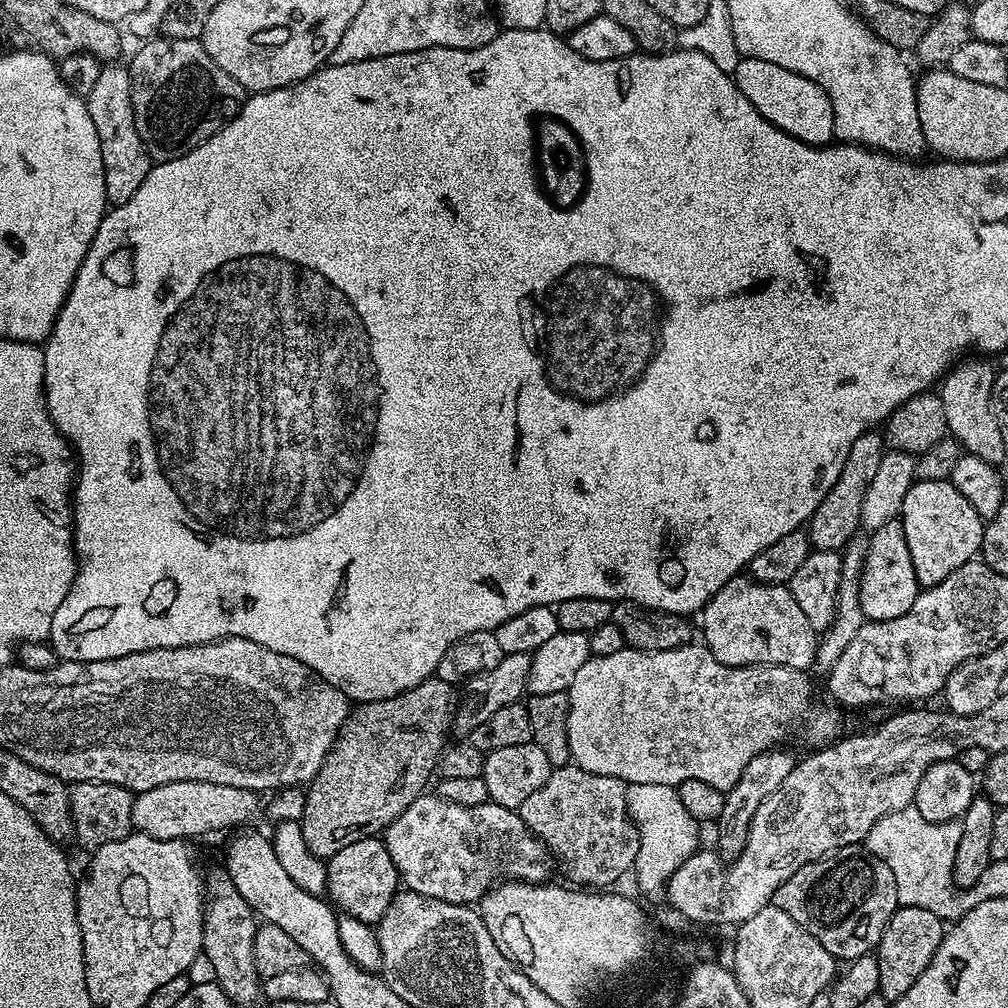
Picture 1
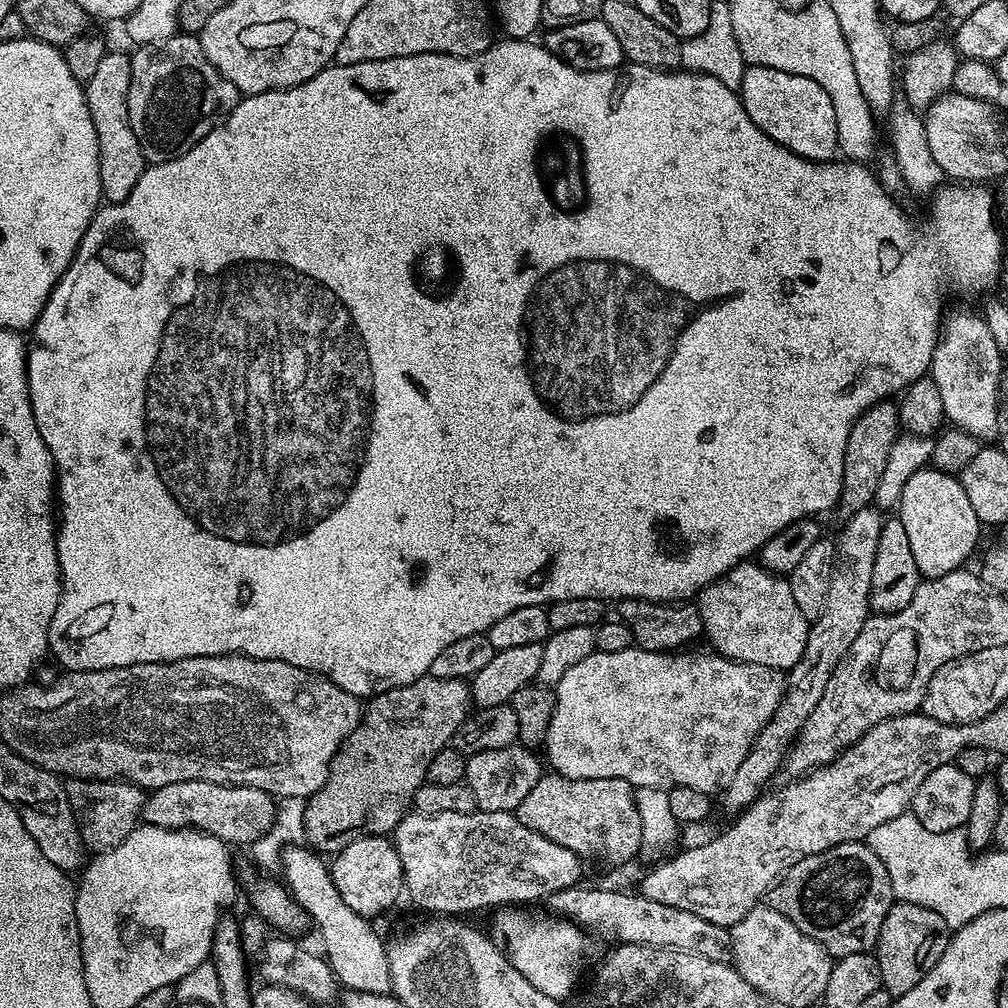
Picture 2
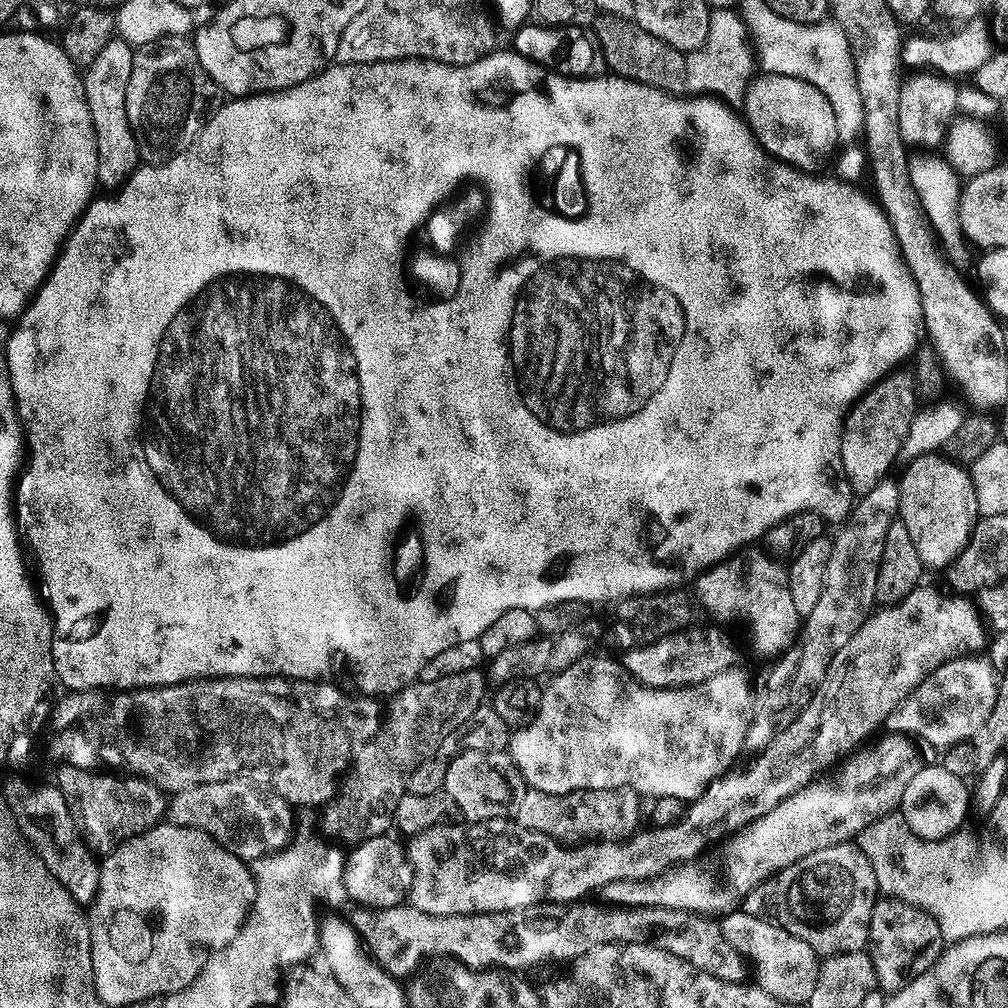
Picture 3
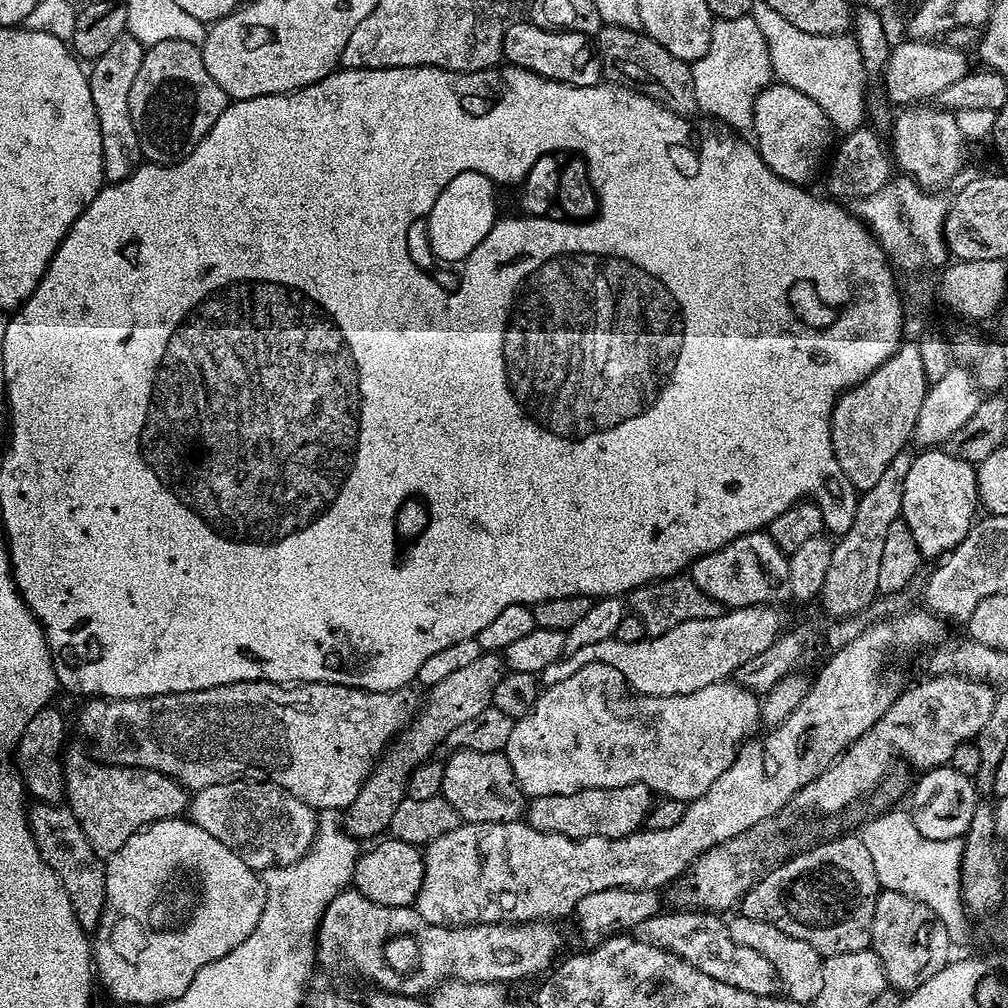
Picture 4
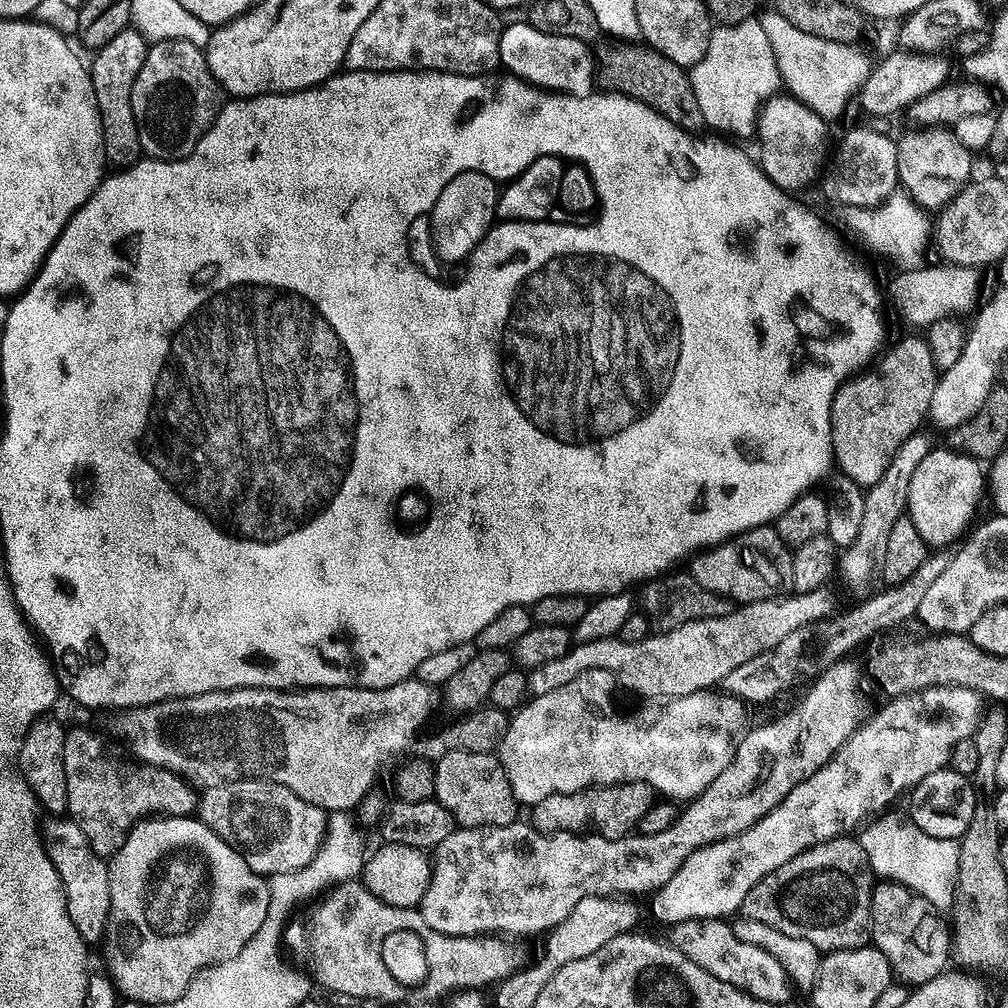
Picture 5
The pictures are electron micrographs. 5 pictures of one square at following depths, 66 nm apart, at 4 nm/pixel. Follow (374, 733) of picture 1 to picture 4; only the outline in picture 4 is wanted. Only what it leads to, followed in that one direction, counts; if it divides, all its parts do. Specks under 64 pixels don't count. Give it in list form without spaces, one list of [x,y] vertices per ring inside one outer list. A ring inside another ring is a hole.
[[[481,652],[478,658],[474,658],[474,662],[469,662],[455,674],[449,674],[447,678],[442,678],[442,682],[427,689],[428,697],[425,698],[420,713],[417,716],[415,713],[407,725],[408,740],[402,741],[401,744],[393,743],[377,759],[367,780],[358,790],[358,798],[354,798],[354,802],[346,809],[345,816],[348,817],[344,820],[343,831],[348,836],[363,842],[362,840],[371,841],[389,831],[395,808],[406,796],[408,775],[412,773],[412,769],[424,763],[435,753],[432,751],[439,744],[443,745],[447,741],[450,730],[462,726],[462,722],[476,717],[477,714],[482,714],[482,710],[490,707],[492,691],[496,683],[500,681],[505,668],[503,655]],[[379,832],[383,833],[379,834]],[[371,836],[376,837],[371,838]]]

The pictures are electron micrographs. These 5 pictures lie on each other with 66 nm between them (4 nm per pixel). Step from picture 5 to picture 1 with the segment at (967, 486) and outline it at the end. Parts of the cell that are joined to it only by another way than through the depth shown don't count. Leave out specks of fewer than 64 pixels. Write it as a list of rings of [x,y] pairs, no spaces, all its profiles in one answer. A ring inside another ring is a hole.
[[[951,479],[916,480],[906,494],[906,502],[902,502],[898,518],[906,530],[906,546],[910,546],[910,559],[914,562],[914,574],[921,589],[942,582],[942,578],[954,574],[954,570],[958,570],[958,566],[962,566],[967,560],[977,559],[984,537],[985,521],[981,520],[974,506],[970,506],[970,502],[966,502],[966,498],[958,494]]]

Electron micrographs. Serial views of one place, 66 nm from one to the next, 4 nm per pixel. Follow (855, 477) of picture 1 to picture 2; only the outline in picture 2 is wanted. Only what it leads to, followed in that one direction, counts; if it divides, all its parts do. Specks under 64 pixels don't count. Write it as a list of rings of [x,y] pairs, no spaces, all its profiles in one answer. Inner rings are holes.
[[[891,399],[881,400],[880,403],[870,406],[856,419],[846,442],[839,511],[851,514],[869,507],[875,501],[882,469],[886,466],[886,457],[890,455],[890,446],[894,446],[896,437],[901,432],[899,410]]]

